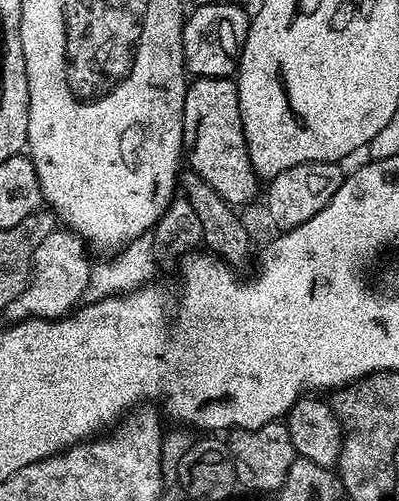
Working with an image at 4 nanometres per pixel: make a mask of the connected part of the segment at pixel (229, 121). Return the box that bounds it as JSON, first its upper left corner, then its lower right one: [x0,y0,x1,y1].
[183,77,261,208]

